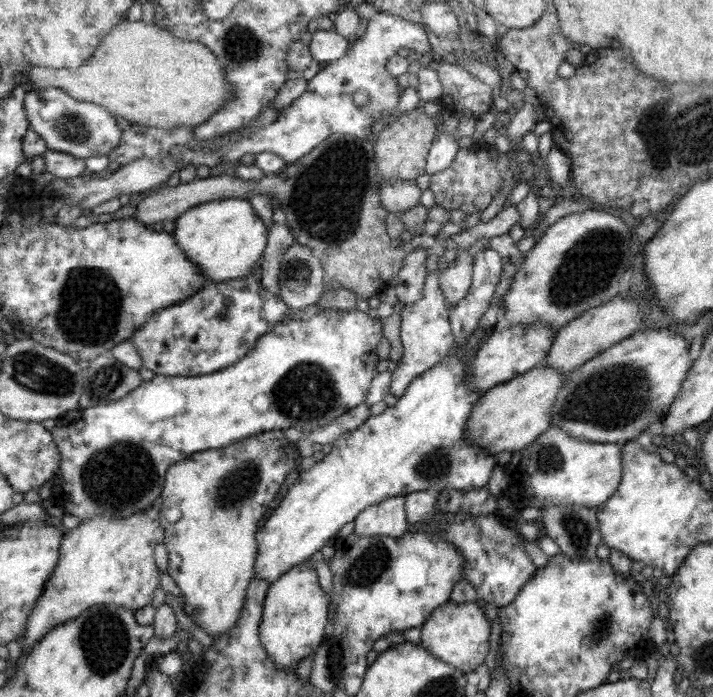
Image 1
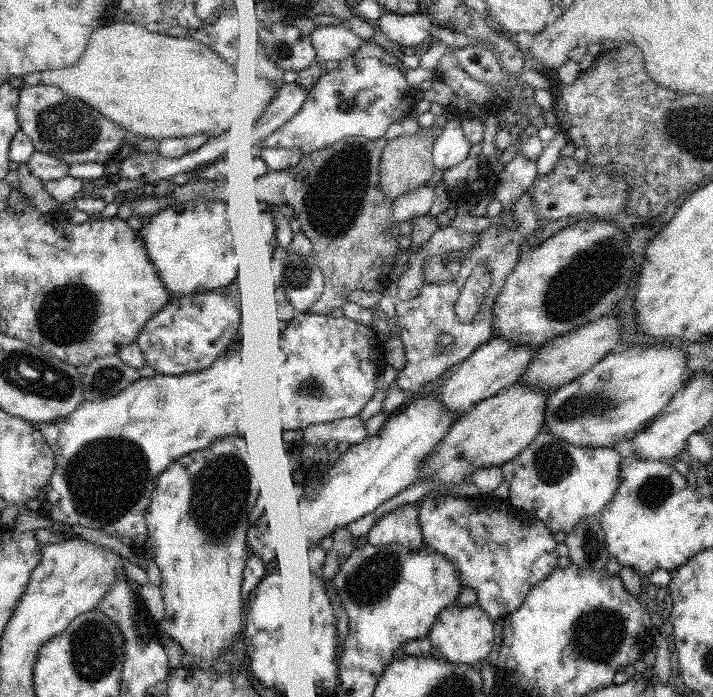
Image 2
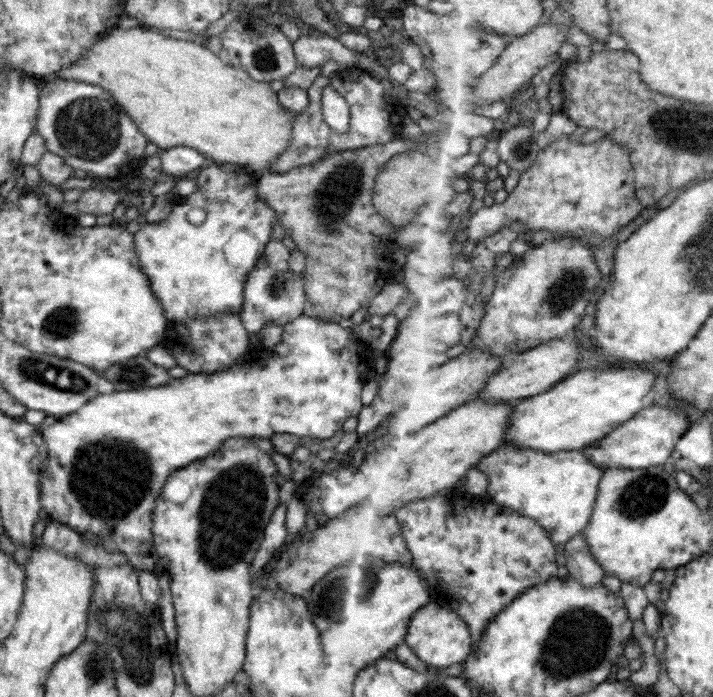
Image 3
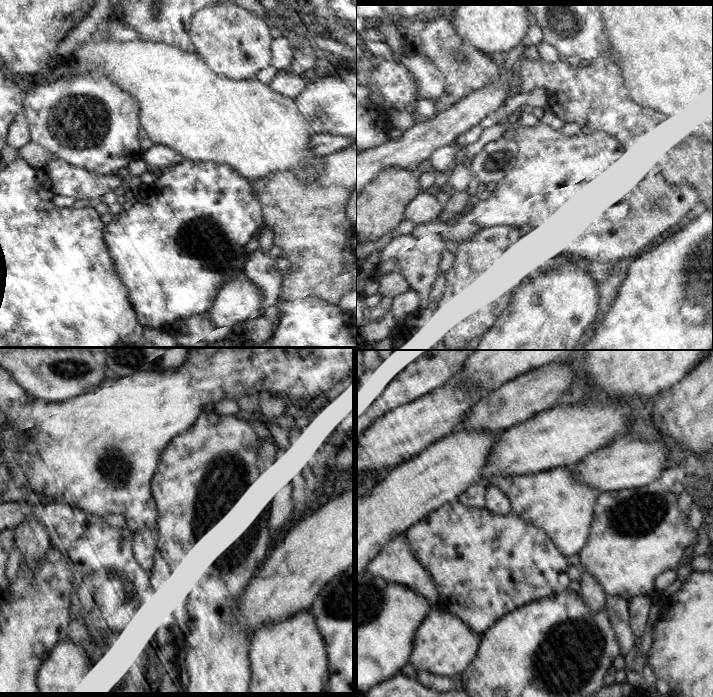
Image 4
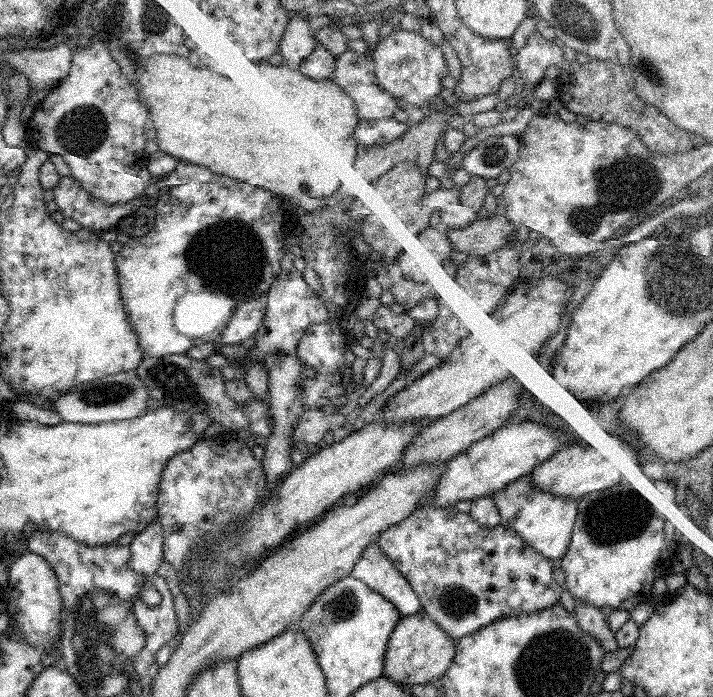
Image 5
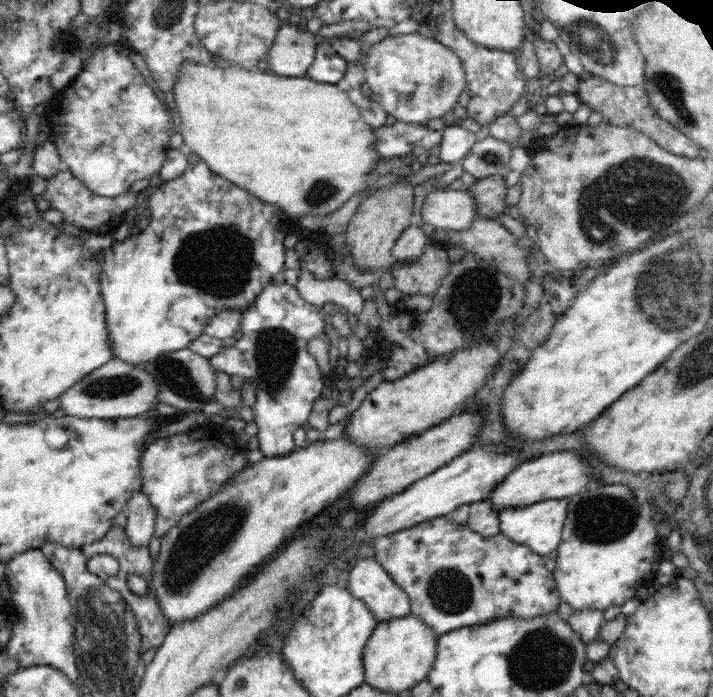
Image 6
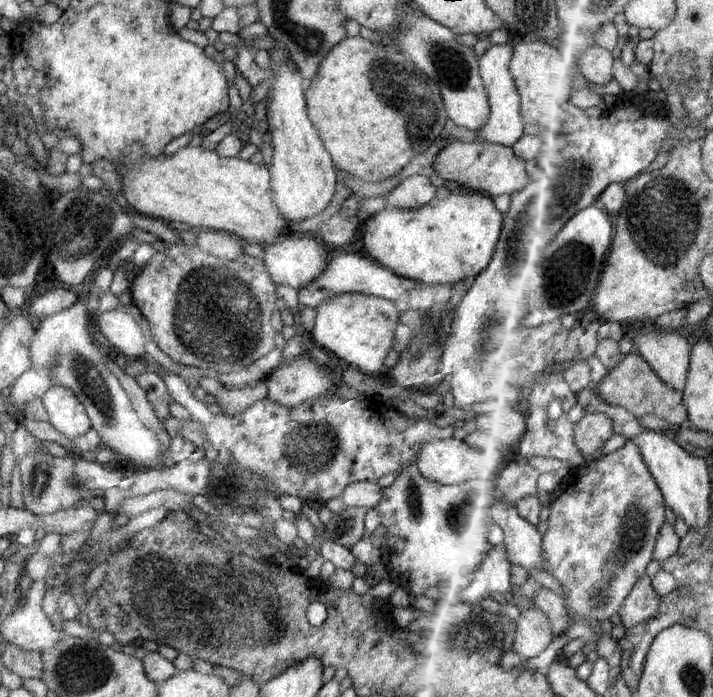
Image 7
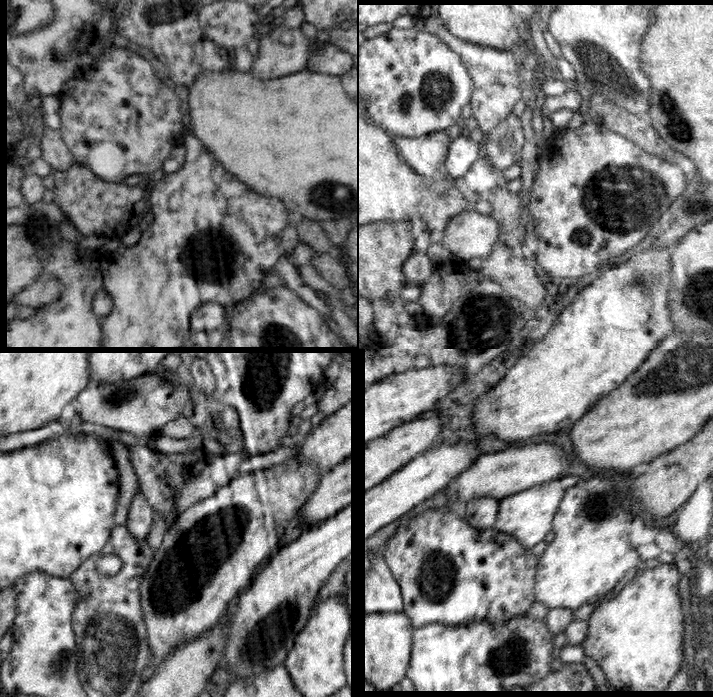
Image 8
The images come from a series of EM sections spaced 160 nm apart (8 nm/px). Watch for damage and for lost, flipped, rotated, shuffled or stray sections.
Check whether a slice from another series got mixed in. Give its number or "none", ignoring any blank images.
7

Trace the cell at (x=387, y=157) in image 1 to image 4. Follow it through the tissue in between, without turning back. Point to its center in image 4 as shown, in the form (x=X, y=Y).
(x=377, y=209)

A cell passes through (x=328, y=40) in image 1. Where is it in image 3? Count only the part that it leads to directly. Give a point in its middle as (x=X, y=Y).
(x=309, y=52)

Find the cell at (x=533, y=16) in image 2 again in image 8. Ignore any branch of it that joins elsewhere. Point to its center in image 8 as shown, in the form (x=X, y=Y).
(x=474, y=10)

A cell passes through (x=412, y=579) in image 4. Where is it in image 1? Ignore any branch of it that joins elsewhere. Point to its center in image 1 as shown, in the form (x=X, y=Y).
(x=387, y=519)

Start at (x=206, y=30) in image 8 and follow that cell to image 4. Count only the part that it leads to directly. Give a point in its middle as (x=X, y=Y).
(x=234, y=43)

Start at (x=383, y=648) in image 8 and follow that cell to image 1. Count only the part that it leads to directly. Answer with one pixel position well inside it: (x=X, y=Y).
(x=457, y=634)

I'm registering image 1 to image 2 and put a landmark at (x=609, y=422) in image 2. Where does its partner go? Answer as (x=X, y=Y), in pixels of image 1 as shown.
(x=599, y=423)

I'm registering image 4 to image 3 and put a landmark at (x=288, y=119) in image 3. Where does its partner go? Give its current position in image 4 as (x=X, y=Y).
(x=271, y=114)

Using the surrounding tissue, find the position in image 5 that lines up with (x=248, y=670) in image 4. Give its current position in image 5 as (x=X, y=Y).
(x=247, y=671)

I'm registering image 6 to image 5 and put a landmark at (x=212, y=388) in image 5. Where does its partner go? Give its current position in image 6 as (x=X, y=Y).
(x=207, y=380)

